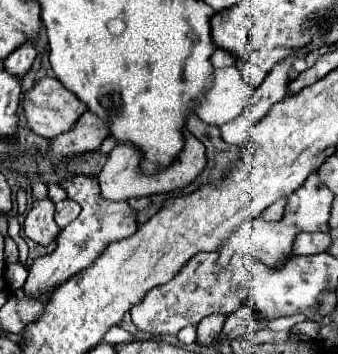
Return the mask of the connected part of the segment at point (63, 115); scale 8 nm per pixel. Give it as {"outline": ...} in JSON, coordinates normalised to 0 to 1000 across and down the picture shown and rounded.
{"outline":[[[127,218],[92,257],[80,257],[68,302],[86,359],[139,393],[204,370],[257,314],[257,297],[234,274],[151,218]]]}

